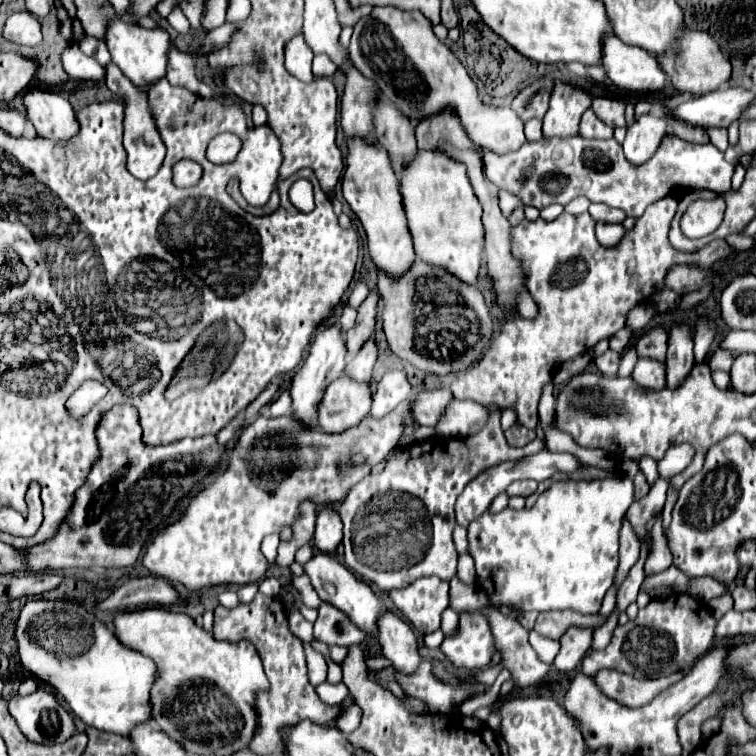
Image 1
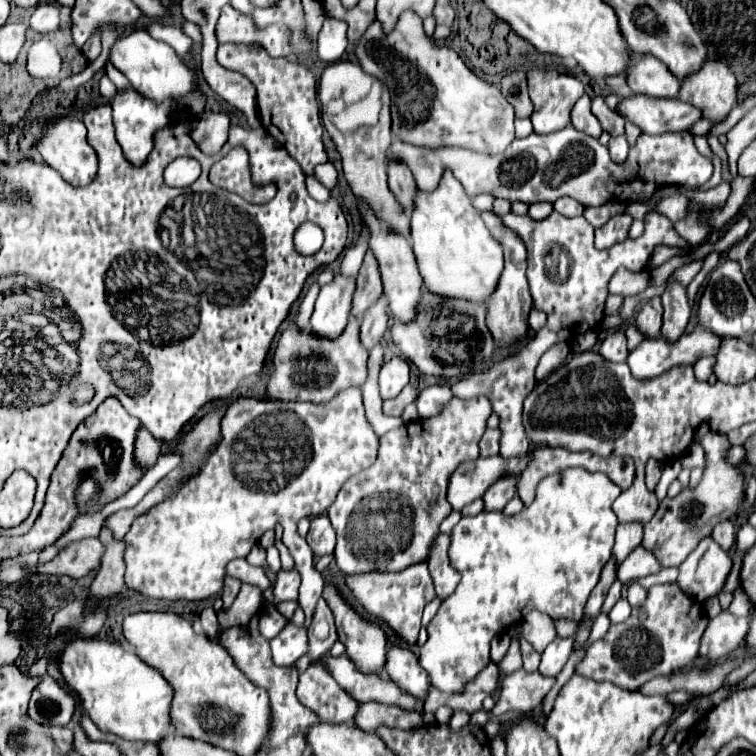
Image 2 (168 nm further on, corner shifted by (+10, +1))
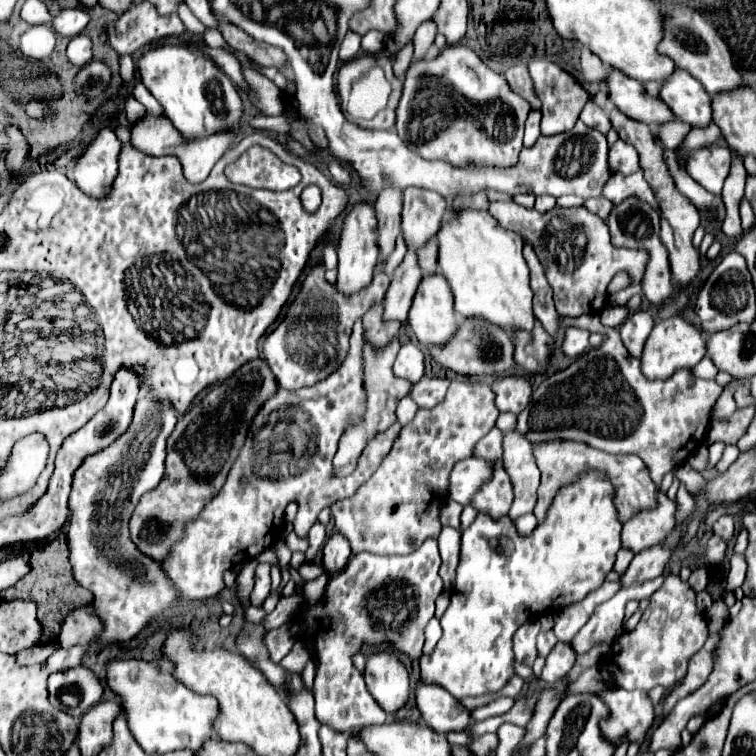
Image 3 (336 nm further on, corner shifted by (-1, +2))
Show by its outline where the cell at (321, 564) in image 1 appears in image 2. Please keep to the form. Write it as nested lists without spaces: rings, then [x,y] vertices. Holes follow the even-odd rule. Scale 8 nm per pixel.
[[[326,585],[324,589],[324,599],[328,603],[328,607],[332,609],[334,617],[336,617],[336,627],[338,627],[338,639],[346,645],[346,655],[352,659],[352,663],[356,665],[356,669],[364,675],[378,675],[384,671],[384,665],[386,665],[386,651],[388,651],[388,639],[386,639],[386,633],[374,625],[374,623],[368,623],[366,619],[362,619],[342,597],[340,593],[332,587],[332,585]]]

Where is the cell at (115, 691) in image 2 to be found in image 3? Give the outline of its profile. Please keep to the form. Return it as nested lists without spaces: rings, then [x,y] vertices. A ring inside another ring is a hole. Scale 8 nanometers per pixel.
[[[115,658],[107,664],[107,686],[119,696],[119,704],[123,708],[123,716],[133,738],[147,754],[167,754],[171,750],[199,750],[201,744],[211,734],[211,722],[217,716],[217,700],[209,694],[195,694],[193,690],[179,684],[171,674],[163,672],[155,662],[145,662],[137,658]]]

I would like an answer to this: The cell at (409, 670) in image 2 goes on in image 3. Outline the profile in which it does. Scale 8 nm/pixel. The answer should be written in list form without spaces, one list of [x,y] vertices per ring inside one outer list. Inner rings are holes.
[[[421,678],[415,688],[415,700],[423,722],[443,734],[449,730],[463,730],[471,722],[469,710],[451,698],[447,690],[439,690],[439,686],[427,686]]]

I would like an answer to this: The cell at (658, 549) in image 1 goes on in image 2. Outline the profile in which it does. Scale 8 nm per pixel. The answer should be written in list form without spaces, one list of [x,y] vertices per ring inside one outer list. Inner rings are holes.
[[[636,547],[622,563],[620,563],[620,569],[616,571],[616,579],[626,583],[628,579],[640,579],[644,575],[650,575],[650,573],[658,573],[662,569],[662,565],[658,563],[658,559],[650,553],[650,551],[644,551],[642,547]]]

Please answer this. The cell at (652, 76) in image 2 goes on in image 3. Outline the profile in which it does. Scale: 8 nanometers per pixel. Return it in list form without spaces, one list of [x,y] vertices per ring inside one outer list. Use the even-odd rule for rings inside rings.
[[[675,70],[659,90],[661,100],[675,112],[675,116],[691,126],[707,126],[711,122],[711,96],[685,70]]]

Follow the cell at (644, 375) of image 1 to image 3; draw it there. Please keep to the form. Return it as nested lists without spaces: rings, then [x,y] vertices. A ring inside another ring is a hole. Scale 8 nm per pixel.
[[[669,318],[665,322],[655,324],[655,328],[651,330],[645,348],[643,348],[643,356],[641,356],[641,370],[647,378],[651,380],[665,380],[671,378],[671,374],[675,374],[679,368],[693,368],[697,366],[703,356],[707,352],[707,342],[703,338],[703,332],[689,324],[683,318]]]

